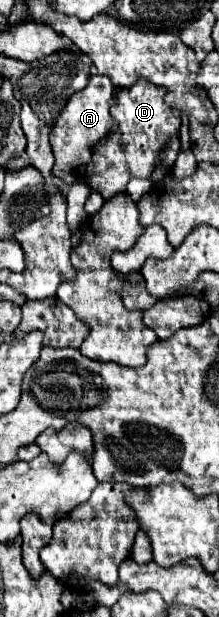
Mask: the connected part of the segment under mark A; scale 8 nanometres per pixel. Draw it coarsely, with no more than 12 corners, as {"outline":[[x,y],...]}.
{"outline":[[106,76],[70,96],[52,132],[52,174],[84,178],[92,146],[114,130]]}

